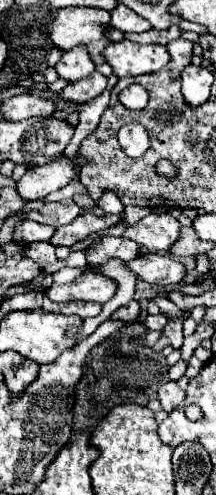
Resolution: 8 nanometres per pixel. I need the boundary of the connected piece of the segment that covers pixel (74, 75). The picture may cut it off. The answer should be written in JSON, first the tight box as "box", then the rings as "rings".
{"box":[56,47,96,83],"rings":[[[76,47],[76,51],[68,51],[60,57],[60,61],[56,63],[56,73],[58,77],[66,79],[68,83],[86,79],[94,73],[96,65],[92,63],[88,51],[84,51],[84,47]]]}

